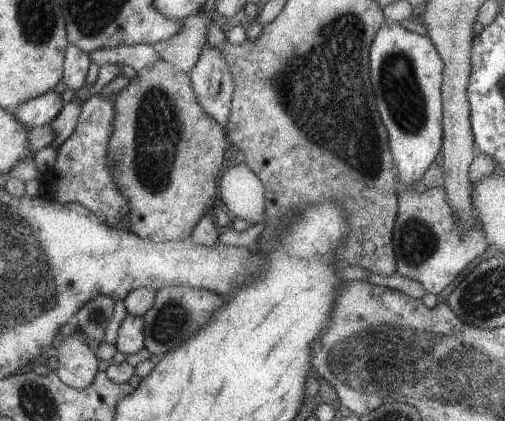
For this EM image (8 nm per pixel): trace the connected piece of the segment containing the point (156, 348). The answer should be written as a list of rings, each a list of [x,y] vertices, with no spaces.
[[[169,285],[158,289],[153,304],[141,316],[144,348],[150,354],[159,356],[177,348],[183,340],[193,336],[201,328],[201,324],[205,324],[205,320],[223,304],[225,304],[225,300],[221,298],[221,295],[199,287]]]

